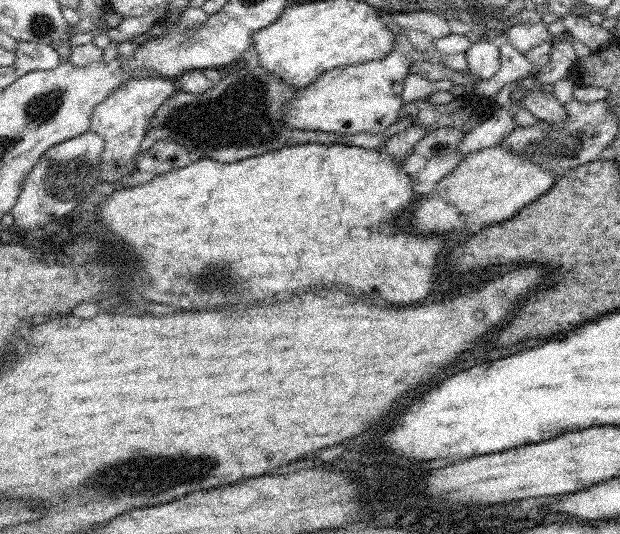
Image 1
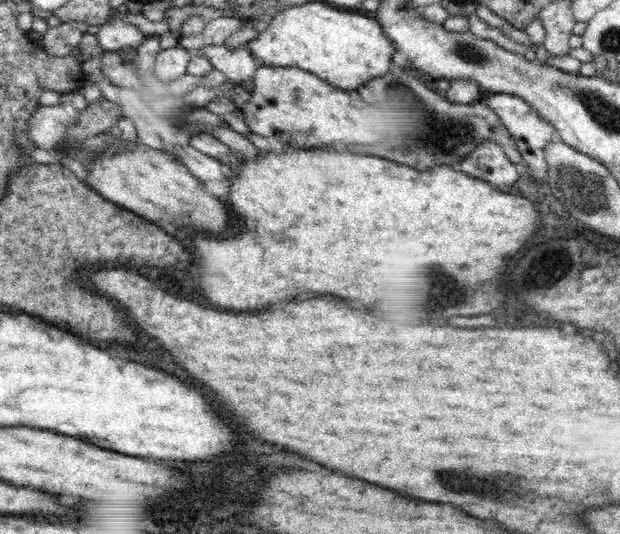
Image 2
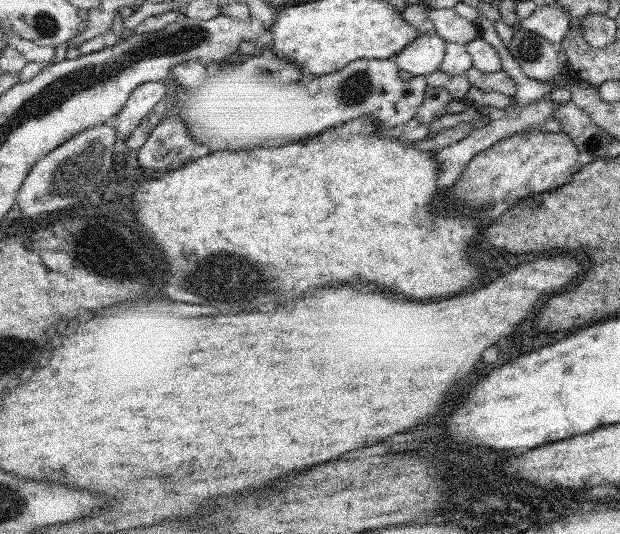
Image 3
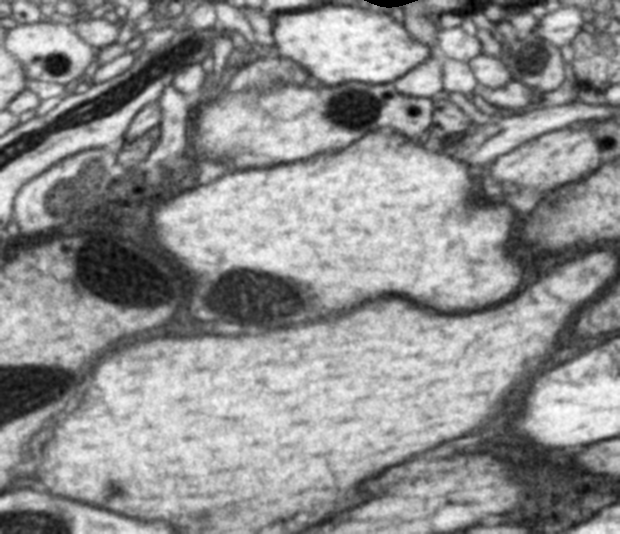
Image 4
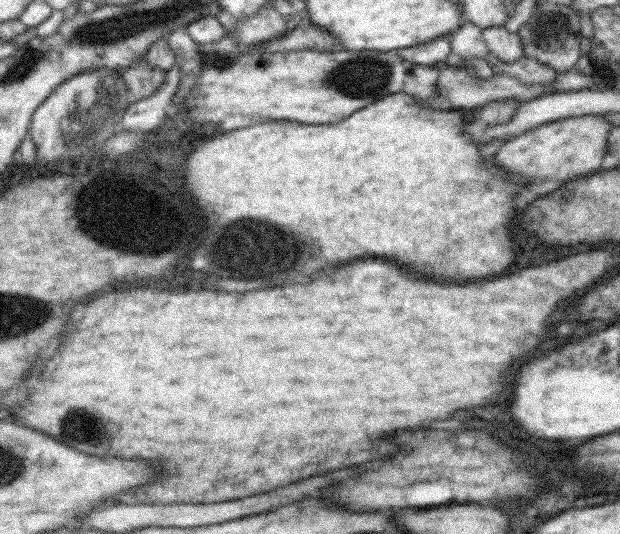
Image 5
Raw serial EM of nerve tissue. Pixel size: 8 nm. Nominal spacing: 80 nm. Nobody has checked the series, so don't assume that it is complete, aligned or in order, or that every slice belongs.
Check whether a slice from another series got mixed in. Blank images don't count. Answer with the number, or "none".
none

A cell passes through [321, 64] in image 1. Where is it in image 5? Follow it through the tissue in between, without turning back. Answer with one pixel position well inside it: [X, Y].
[384, 10]

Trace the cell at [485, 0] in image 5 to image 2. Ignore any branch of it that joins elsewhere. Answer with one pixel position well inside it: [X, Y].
[216, 33]

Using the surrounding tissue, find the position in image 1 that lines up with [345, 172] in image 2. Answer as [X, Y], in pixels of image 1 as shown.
[309, 162]

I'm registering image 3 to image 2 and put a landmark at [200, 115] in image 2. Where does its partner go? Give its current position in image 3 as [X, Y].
[455, 107]

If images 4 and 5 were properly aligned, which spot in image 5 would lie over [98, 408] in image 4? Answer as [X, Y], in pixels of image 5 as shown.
[72, 346]

